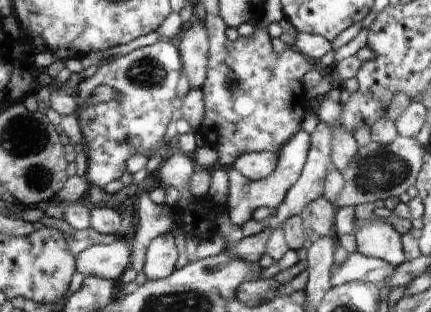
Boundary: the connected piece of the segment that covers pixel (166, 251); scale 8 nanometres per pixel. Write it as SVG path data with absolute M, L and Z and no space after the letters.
M168 232L152 239L148 245L143 267L147 279L164 279L176 271L178 247L175 236L176 232Z

